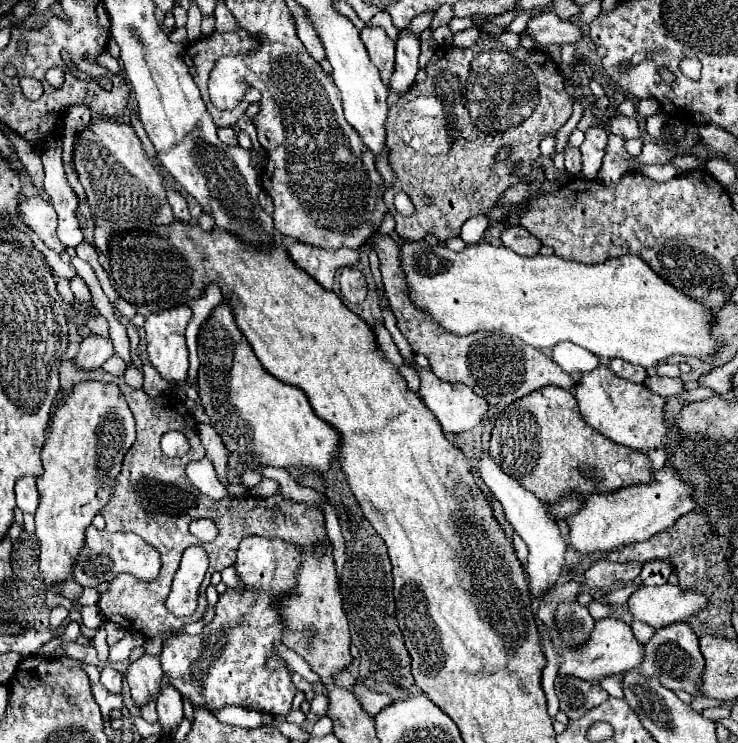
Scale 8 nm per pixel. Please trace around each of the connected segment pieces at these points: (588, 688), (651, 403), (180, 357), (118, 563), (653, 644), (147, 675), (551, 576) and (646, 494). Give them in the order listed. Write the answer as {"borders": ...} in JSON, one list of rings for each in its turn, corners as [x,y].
{"borders":[[[[572,676],[556,678],[556,694],[560,700],[560,710],[570,720],[584,716],[588,710],[608,700],[608,694],[600,688],[598,682],[586,682]]],[[[600,364],[600,368],[580,374],[574,396],[584,420],[616,444],[640,452],[646,452],[648,448],[664,448],[668,430],[664,422],[664,398],[652,394],[644,384],[632,384],[616,376],[606,364]]],[[[188,306],[160,310],[146,318],[144,330],[146,330],[150,362],[158,370],[158,374],[168,382],[186,380],[186,376],[188,376],[188,348],[186,348],[186,340],[184,340],[184,330],[186,330],[190,318],[192,318],[192,310]]],[[[88,526],[86,530],[86,546],[82,554],[78,556],[74,564],[74,580],[82,586],[92,586],[96,588],[102,582],[114,580],[118,574],[132,574],[140,582],[150,582],[156,580],[160,572],[160,556],[154,552],[150,544],[146,544],[140,536],[132,532],[106,532],[106,530],[96,530],[94,526]]],[[[686,622],[670,624],[656,630],[644,648],[644,660],[634,670],[660,680],[664,688],[670,688],[674,692],[684,690],[692,696],[700,696],[700,672],[704,672],[704,656],[700,652],[698,636]]],[[[144,654],[138,658],[134,664],[128,668],[128,686],[132,692],[132,700],[136,702],[138,708],[146,706],[146,702],[156,700],[160,692],[160,682],[162,682],[162,668],[158,656],[148,656]]],[[[482,454],[482,458],[478,460],[478,472],[484,480],[484,484],[494,492],[494,496],[500,500],[500,504],[504,506],[504,514],[508,518],[508,522],[512,524],[512,528],[520,534],[520,538],[526,542],[526,546],[530,548],[528,554],[528,564],[526,564],[526,572],[528,572],[528,582],[530,582],[530,592],[534,598],[544,600],[544,596],[548,594],[548,590],[552,586],[556,586],[558,578],[564,572],[564,556],[566,556],[566,540],[562,536],[560,526],[554,522],[554,518],[548,514],[548,506],[536,498],[536,494],[528,492],[526,488],[522,488],[514,478],[510,478],[508,474],[504,474],[500,470],[500,466],[492,460],[492,456]]],[[[670,466],[656,472],[654,476],[656,478],[650,484],[628,486],[606,496],[588,496],[584,500],[584,506],[566,518],[568,546],[580,554],[610,552],[626,544],[648,540],[656,532],[672,526],[682,514],[696,508],[696,502],[692,500],[692,486],[684,484]]]]}

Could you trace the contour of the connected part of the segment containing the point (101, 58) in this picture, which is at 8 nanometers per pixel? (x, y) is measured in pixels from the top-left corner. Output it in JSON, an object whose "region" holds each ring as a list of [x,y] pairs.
{"region":[[[108,50],[103,51],[97,58],[96,62],[108,68],[111,72],[118,73],[120,71],[119,63],[114,59]]]}

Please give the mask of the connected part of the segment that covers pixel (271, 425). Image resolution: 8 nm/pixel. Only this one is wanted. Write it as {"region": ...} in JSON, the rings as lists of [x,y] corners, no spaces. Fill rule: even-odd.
{"region":[[[226,300],[220,306],[216,306],[210,318],[202,324],[198,334],[198,356],[198,394],[206,414],[210,416],[210,420],[216,422],[214,430],[220,434],[226,450],[230,452],[228,468],[236,480],[240,480],[246,470],[258,470],[258,466],[262,464],[274,468],[308,468],[322,474],[330,470],[332,462],[340,454],[340,434],[314,414],[302,390],[276,380],[272,374],[264,370],[256,354],[252,352],[248,340],[238,330]]]}

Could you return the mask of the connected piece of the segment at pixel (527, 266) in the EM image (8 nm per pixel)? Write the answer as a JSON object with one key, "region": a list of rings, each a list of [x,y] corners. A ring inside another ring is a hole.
{"region":[[[404,240],[400,246],[400,264],[408,284],[408,298],[412,304],[428,312],[444,330],[456,336],[468,336],[480,330],[500,330],[518,336],[538,350],[550,350],[558,342],[574,342],[602,360],[624,358],[626,362],[644,368],[656,366],[662,358],[672,354],[704,358],[716,350],[716,342],[708,336],[712,312],[694,302],[668,282],[664,282],[652,268],[636,256],[622,256],[602,264],[578,264],[558,256],[524,258],[516,252],[490,244],[466,246],[462,252],[452,252],[448,246],[428,246],[424,240]]]}

